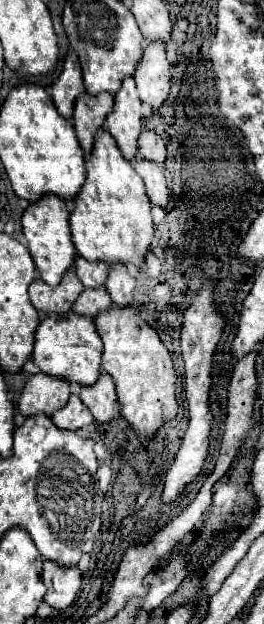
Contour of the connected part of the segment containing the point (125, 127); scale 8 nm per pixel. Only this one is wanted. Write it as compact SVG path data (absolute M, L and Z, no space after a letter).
M125 78L119 94L115 94L113 112L107 116L107 130L115 138L125 160L137 156L137 138L143 132L141 100L133 78Z

